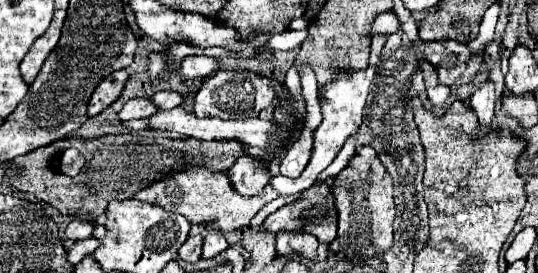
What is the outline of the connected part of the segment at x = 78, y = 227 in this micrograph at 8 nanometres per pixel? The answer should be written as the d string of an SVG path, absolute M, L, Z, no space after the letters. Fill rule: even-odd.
M73 219L67 229L65 229L65 237L71 239L71 241L79 241L79 239L87 239L91 237L95 225L89 223L89 221L79 221L79 219Z

